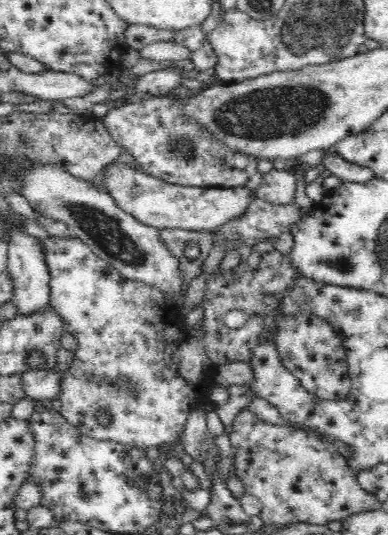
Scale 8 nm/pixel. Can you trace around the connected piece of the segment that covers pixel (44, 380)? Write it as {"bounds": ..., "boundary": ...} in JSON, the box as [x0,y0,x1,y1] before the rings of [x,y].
{"bounds":[20,368,64,401],"boundary":[[[29,368],[28,372],[20,375],[25,396],[35,401],[58,400],[59,378],[64,371],[57,368],[49,370]]]}

